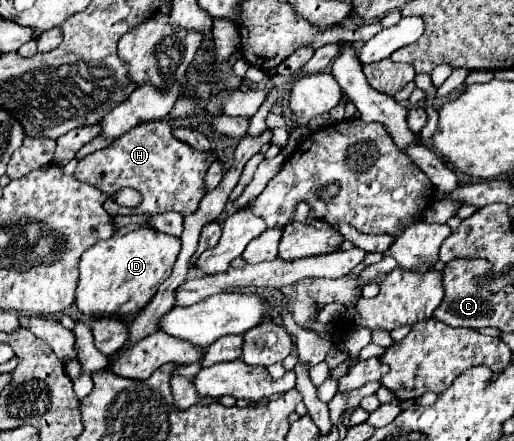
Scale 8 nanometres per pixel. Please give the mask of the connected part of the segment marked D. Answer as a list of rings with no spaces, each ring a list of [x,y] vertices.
[[[127,225],[115,231],[111,239],[97,241],[87,249],[79,263],[79,285],[75,305],[83,315],[115,317],[139,313],[157,293],[159,285],[171,275],[179,255],[179,239],[167,237],[157,229]]]

